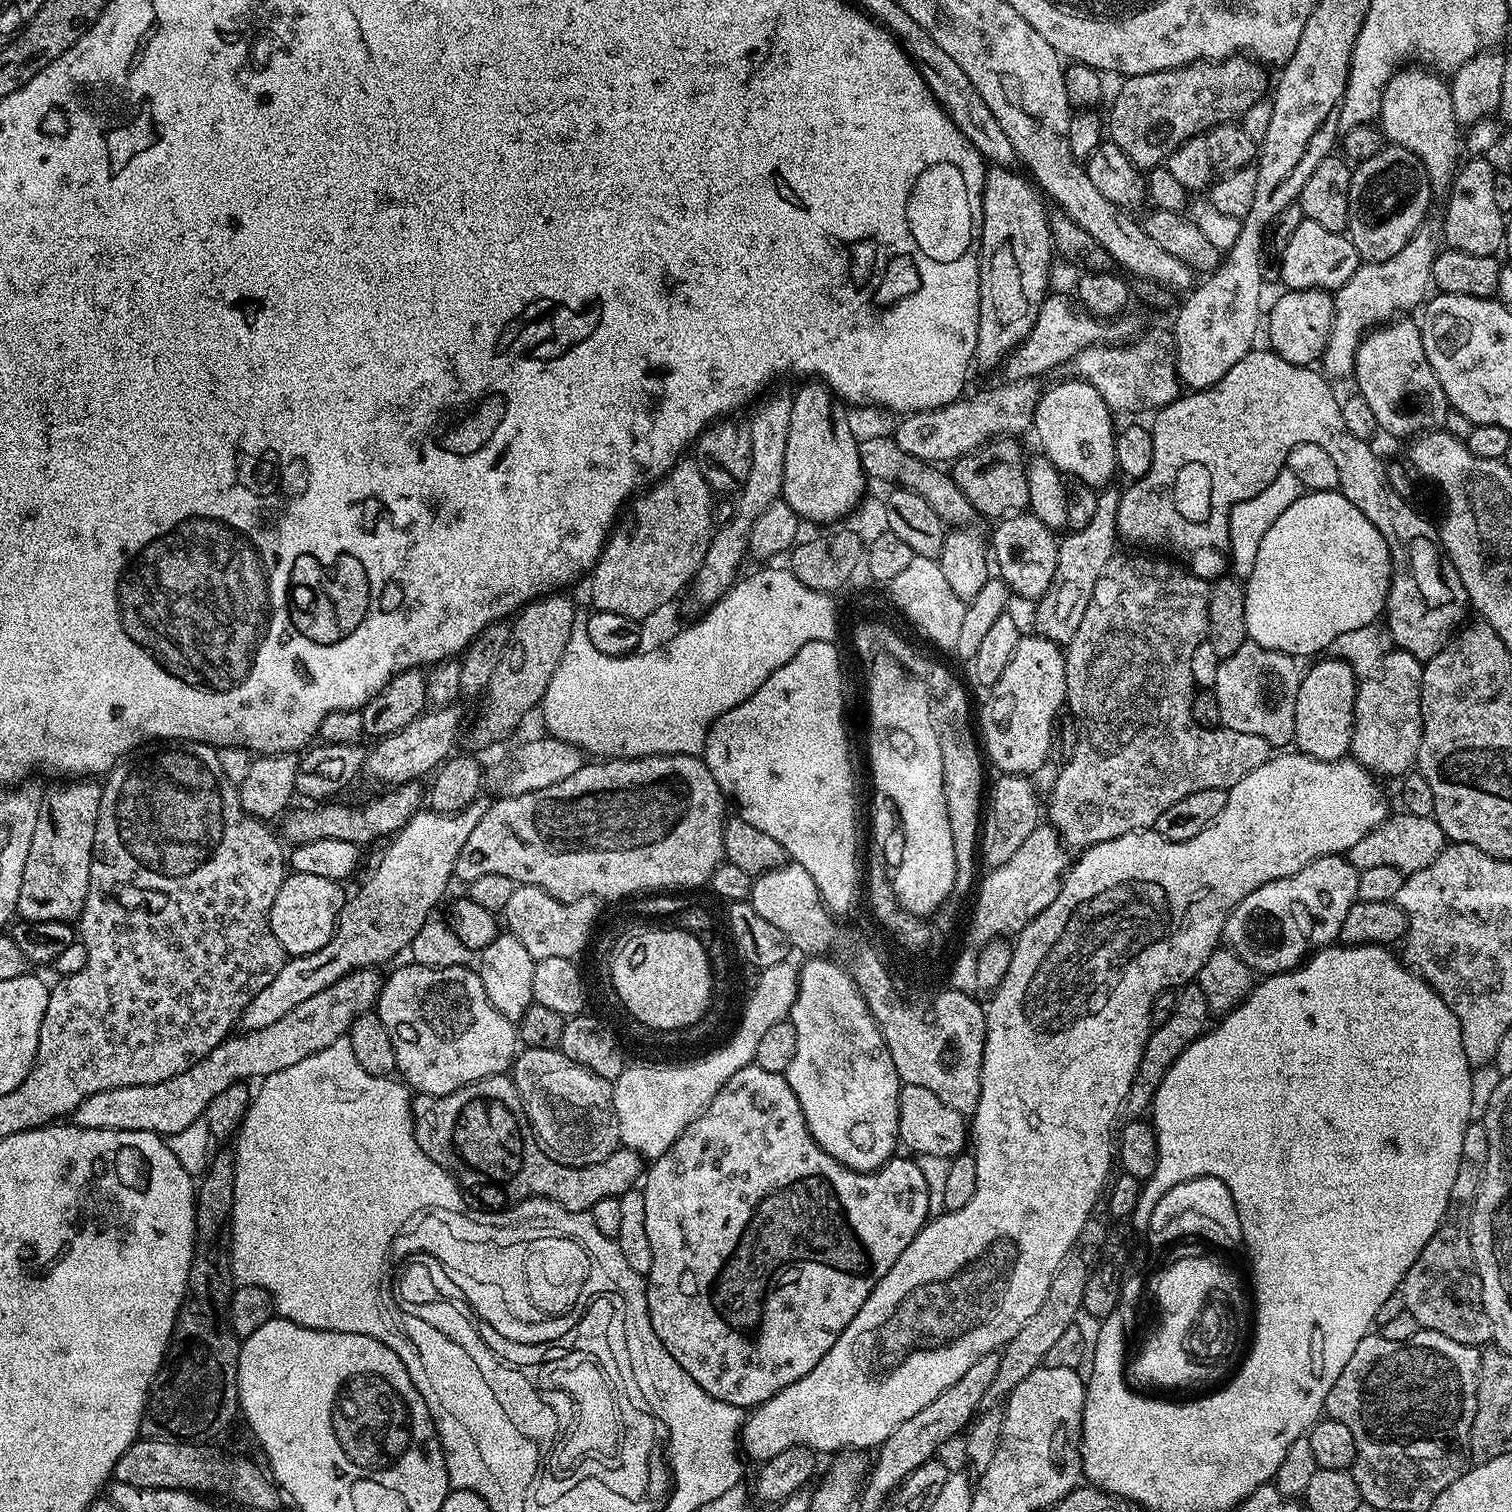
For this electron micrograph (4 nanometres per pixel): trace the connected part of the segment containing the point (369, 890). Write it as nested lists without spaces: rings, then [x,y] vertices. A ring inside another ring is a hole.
[[[478,798],[474,803],[468,804],[460,812],[434,812],[431,810],[421,810],[415,812],[402,826],[395,836],[391,837],[388,849],[384,852],[384,857],[376,864],[376,869],[368,876],[368,881],[357,890],[356,893],[347,897],[344,909],[340,911],[340,920],[336,924],[336,932],[322,946],[322,950],[314,950],[314,954],[305,956],[294,956],[285,959],[282,970],[278,970],[278,975],[274,977],[274,982],[266,986],[263,990],[258,990],[254,998],[242,1010],[238,1024],[244,1032],[257,1032],[266,1030],[273,1022],[278,1022],[278,1018],[283,1018],[294,1010],[294,1006],[306,1002],[306,998],[314,998],[322,990],[334,986],[334,982],[341,980],[343,976],[348,976],[351,972],[359,972],[362,968],[375,969],[376,964],[384,964],[387,960],[392,960],[400,951],[407,949],[412,943],[414,934],[422,930],[422,926],[433,915],[436,903],[444,896],[444,891],[448,888],[448,879],[453,879],[456,870],[456,859],[466,846],[466,838],[470,838],[470,833],[474,826],[486,814],[489,801]]]

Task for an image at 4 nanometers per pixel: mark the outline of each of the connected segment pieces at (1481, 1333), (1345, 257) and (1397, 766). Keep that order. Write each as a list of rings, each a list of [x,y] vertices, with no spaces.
[[[1469,1122],[1466,1134],[1462,1134],[1462,1160],[1458,1166],[1458,1175],[1454,1177],[1454,1186],[1450,1190],[1450,1202],[1446,1202],[1446,1214],[1440,1219],[1438,1230],[1422,1246],[1422,1254],[1414,1258],[1414,1266],[1406,1270],[1404,1280],[1400,1283],[1399,1292],[1404,1299],[1404,1310],[1410,1313],[1417,1325],[1425,1332],[1437,1332],[1446,1338],[1454,1338],[1454,1342],[1462,1342],[1471,1348],[1480,1348],[1492,1340],[1490,1318],[1486,1314],[1486,1306],[1482,1302],[1482,1286],[1476,1273],[1476,1263],[1472,1253],[1470,1234],[1472,1233],[1472,1215],[1474,1202],[1480,1189],[1480,1173],[1478,1166],[1484,1165],[1488,1157],[1488,1139],[1483,1123]]]
[[[1301,220],[1298,230],[1290,234],[1286,250],[1280,256],[1280,280],[1285,289],[1323,288],[1335,290],[1342,287],[1360,268],[1362,261],[1358,250],[1344,232],[1331,232],[1313,220]]]
[[[1393,648],[1391,651],[1386,653],[1377,669],[1371,674],[1365,675],[1358,683],[1355,696],[1355,724],[1352,727],[1352,740],[1350,746],[1351,757],[1358,761],[1360,765],[1367,768],[1370,772],[1375,775],[1382,776],[1396,776],[1395,778],[1401,777],[1413,769],[1416,764],[1417,752],[1421,746],[1421,700],[1420,700],[1420,682],[1421,674],[1423,672],[1423,661],[1420,661],[1409,651],[1402,651],[1397,648]]]

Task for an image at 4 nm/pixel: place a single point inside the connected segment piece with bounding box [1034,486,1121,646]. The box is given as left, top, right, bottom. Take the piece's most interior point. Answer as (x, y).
(1083, 554)

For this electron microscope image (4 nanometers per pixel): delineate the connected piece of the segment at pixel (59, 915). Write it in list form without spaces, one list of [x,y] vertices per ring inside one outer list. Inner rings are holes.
[[[76,778],[47,789],[43,797],[26,870],[22,870],[22,890],[18,890],[15,915],[27,922],[72,922],[84,909],[90,886],[90,866],[94,830],[100,809],[101,785],[92,778]]]

